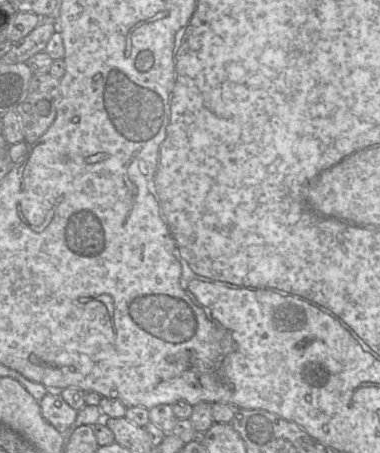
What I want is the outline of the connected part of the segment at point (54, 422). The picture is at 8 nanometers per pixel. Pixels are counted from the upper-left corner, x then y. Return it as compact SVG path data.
M49 390L39 404L44 419L62 434L77 418L78 411L63 399L60 391Z

